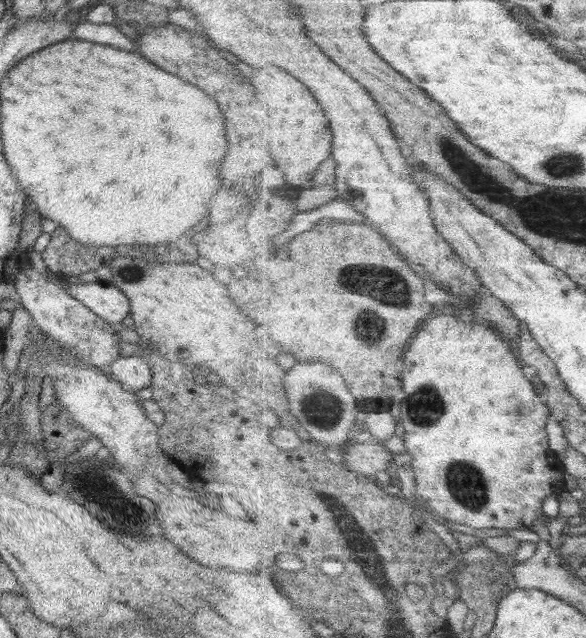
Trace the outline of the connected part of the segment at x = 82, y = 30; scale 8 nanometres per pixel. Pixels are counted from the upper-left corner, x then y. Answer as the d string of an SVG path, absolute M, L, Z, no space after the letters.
M84 21L71 30L70 37L76 40L114 46L114 48L128 50L128 52L137 52L137 50L134 50L134 41L131 41L124 34L120 33L120 31L111 24L96 25L90 24L88 21Z

